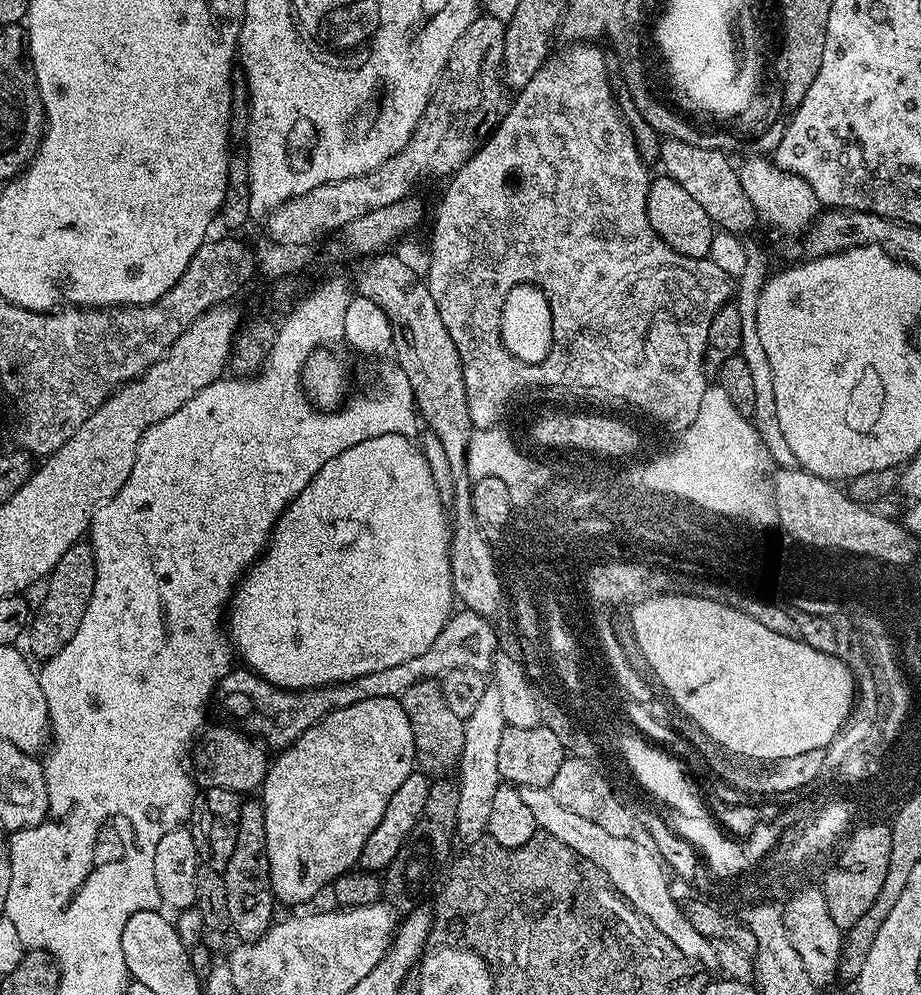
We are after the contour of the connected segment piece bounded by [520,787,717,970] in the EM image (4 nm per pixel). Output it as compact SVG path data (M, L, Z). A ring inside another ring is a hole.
M551 787L546 788L520 788L522 800L530 806L530 812L536 819L536 827L541 833L558 838L566 842L570 850L584 856L594 866L598 866L606 874L613 888L636 909L640 915L645 916L657 930L666 934L682 954L691 956L698 964L703 964L705 969L712 970L716 965L716 945L708 940L686 918L681 901L676 901L672 893L672 884L666 865L663 860L647 843L636 840L632 836L619 836L609 834L594 822L582 818L582 814L574 814L574 810L566 810L566 806L558 806Z

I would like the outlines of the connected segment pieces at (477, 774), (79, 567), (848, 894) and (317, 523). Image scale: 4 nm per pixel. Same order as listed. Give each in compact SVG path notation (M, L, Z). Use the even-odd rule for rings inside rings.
M489 687L482 702L478 702L478 710L474 710L474 714L464 721L464 749L458 765L460 797L456 828L461 837L476 838L487 829L490 806L494 803L494 790L498 790L502 783L498 770L498 742L502 742L506 721L501 693L500 688Z
M81 542L70 546L62 558L58 558L58 566L46 578L48 597L35 609L30 621L30 640L32 636L31 655L37 656L40 662L58 654L78 634L78 626L82 626L82 617L86 615L86 606L90 606L90 598L94 594L94 578L96 577L96 558L91 543Z
M864 822L847 837L845 846L835 857L840 868L831 865L824 876L822 891L826 898L826 906L830 910L830 918L834 918L841 930L847 930L874 906L874 898L882 890L882 882L886 879L886 870L890 867L890 834L891 827L884 822Z
M382 434L374 438L366 438L366 442L358 442L358 446L350 446L350 450L342 450L342 454L338 454L338 458L330 458L326 462L326 466L322 466L318 470L318 474L314 474L310 478L310 482L304 485L299 496L294 497L288 508L276 520L276 524L272 527L272 539L268 541L266 551L257 559L256 563L244 573L231 601L230 611L226 616L226 628L230 633L231 643L234 645L237 653L244 655L243 663L253 670L257 675L263 676L272 684L276 684L280 688L289 689L305 689L318 688L328 684L344 683L347 680L361 678L362 675L374 674L375 671L385 670L390 666L396 666L400 662L408 662L410 658L415 658L418 654L429 650L431 643L442 633L443 627L446 626L449 617L453 615L452 600L454 602L454 591L452 585L452 566L451 554L449 552L450 543L450 516L446 511L446 507L440 501L438 486L435 485L434 476L430 472L430 466L427 465L426 458L423 456L421 449L415 443L411 444L411 439L402 434Z

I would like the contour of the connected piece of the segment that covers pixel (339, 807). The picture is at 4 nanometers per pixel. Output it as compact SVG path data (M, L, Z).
M397 697L366 698L344 709L334 709L325 714L316 724L310 726L288 748L281 751L269 763L268 773L262 785L262 803L266 814L266 854L270 858L269 876L275 899L284 904L304 904L312 900L320 891L327 889L333 880L337 880L343 872L351 872L359 865L362 846L366 846L366 838L374 834L374 826L382 822L382 814L386 814L386 806L390 806L390 797L394 790L406 782L406 778L417 767L416 747L414 746L414 730L410 726L410 718L406 718L406 710Z

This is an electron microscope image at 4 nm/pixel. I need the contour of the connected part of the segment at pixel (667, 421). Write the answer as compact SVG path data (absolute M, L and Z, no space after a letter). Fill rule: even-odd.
M592 42L573 43L561 56L553 55L541 66L533 80L518 92L512 109L501 118L496 133L485 142L484 148L477 147L472 157L452 173L447 181L448 189L436 208L436 221L432 224L432 257L428 260L426 281L430 294L434 296L438 313L441 314L443 325L449 331L461 356L470 416L473 425L480 430L499 425L504 420L500 414L500 404L504 404L504 388L488 388L488 380L504 376L504 368L516 368L516 376L520 376L520 380L540 380L540 372L535 372L539 364L531 364L530 369L517 367L516 363L512 363L511 353L500 339L500 312L503 310L503 302L508 292L520 284L537 285L547 293L553 328L552 348L544 360L548 363L548 380L560 380L560 372L552 372L552 368L572 368L572 384L580 384L580 388L584 388L584 384L600 384L600 388L608 388L605 397L617 397L636 408L641 408L658 423L673 428L676 434L683 433L684 429L690 426L690 422L698 418L698 405L702 403L702 394L706 387L704 351L707 348L707 335L711 320L721 307L733 299L734 280L709 258L695 260L678 254L670 245L662 242L654 226L650 226L646 210L650 183L649 165L636 146L631 127L626 122L624 125L624 120L616 109L618 96L607 80L604 52L596 47Z

